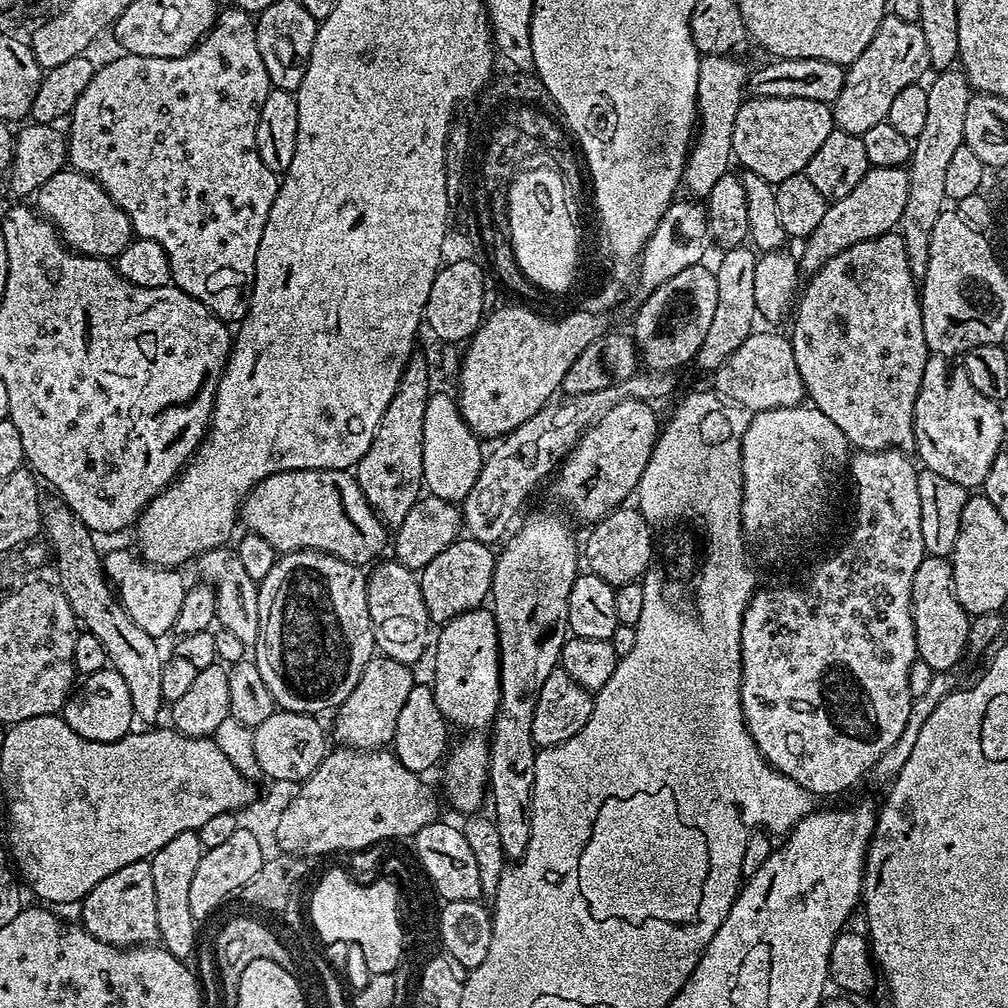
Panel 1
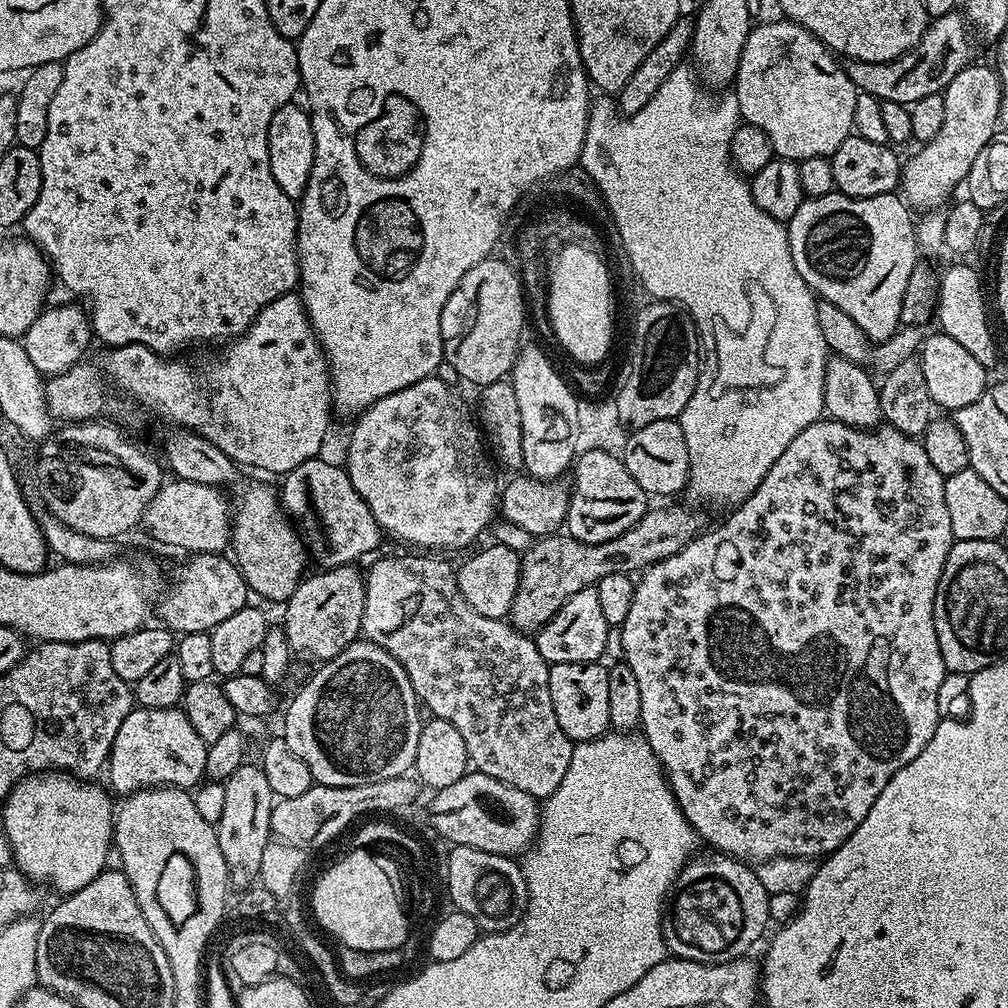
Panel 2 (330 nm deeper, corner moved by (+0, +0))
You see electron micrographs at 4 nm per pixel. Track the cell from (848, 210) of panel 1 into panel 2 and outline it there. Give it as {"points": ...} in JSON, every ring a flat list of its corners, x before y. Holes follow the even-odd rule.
{"points":[[973,62,963,68,958,74,954,74,952,81,943,90,944,105,946,106,946,118,942,118,942,130,934,134,929,144,917,147,902,168,902,196,913,209,934,210,944,203,956,187,963,185,970,174,970,166,974,166,974,158,978,158,982,146,992,141,998,131,1000,122,1000,103,1006,94,1006,89,1000,85,1000,74,995,67,979,62]]}

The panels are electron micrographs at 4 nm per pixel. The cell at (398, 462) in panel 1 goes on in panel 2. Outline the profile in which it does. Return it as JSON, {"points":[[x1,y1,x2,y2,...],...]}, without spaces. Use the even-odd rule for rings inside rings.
{"points":[[343,564,337,568,316,570,313,576,312,573,305,575,292,597,283,605,282,625,291,651,297,657,305,656,308,660,316,660,315,662,332,660,338,654,342,654,342,650,346,650,346,646,350,646,361,635,362,614,366,606,366,586,365,573,361,569,359,572,358,569,356,564]]}

